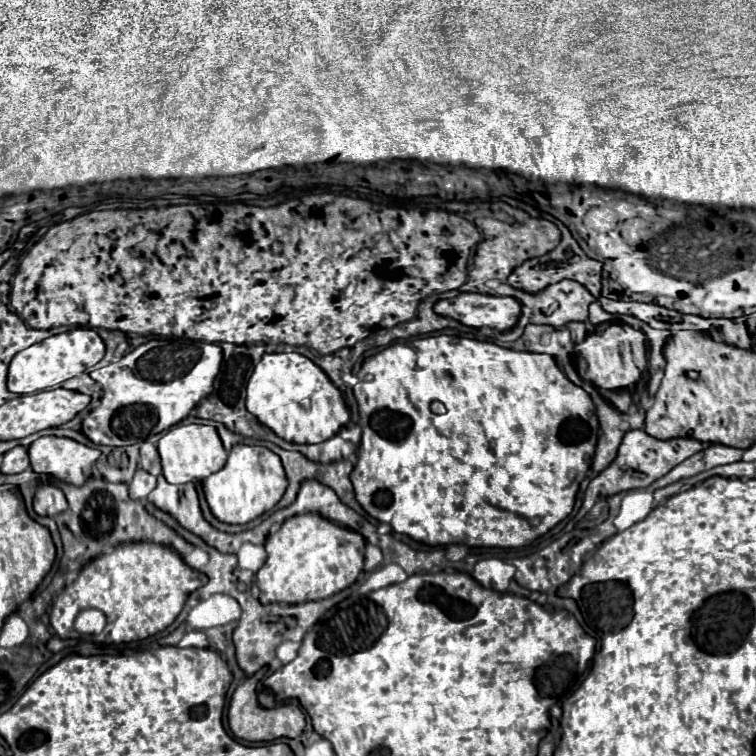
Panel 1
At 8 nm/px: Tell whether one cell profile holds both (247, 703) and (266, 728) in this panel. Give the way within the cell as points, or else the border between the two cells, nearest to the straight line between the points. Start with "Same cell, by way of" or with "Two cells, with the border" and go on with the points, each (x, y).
Same cell, by way of (252, 717)

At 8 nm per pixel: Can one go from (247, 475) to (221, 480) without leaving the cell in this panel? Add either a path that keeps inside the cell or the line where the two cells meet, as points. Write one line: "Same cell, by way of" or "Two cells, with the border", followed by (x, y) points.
Same cell, by way of (234, 475)

